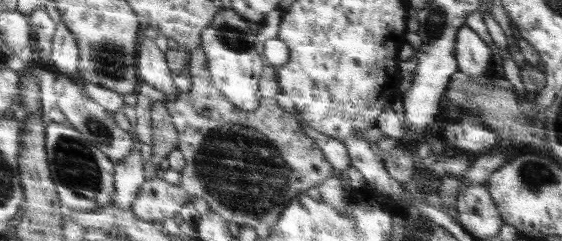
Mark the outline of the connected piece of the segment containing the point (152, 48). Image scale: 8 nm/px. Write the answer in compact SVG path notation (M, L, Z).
M144 37L141 45L141 55L138 62L138 76L142 82L164 92L174 94L177 92L176 85L170 77L165 53L155 45L154 40Z

